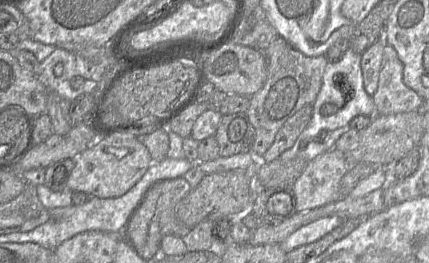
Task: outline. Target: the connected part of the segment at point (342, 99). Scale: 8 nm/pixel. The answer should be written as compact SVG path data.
M349 47L339 61L327 63L321 88L312 105L310 122L295 140L293 146L284 151L278 158L293 159L299 157L311 161L334 147L336 140L349 129L349 123L355 116L375 116L373 99L364 88L360 61L361 54Z

